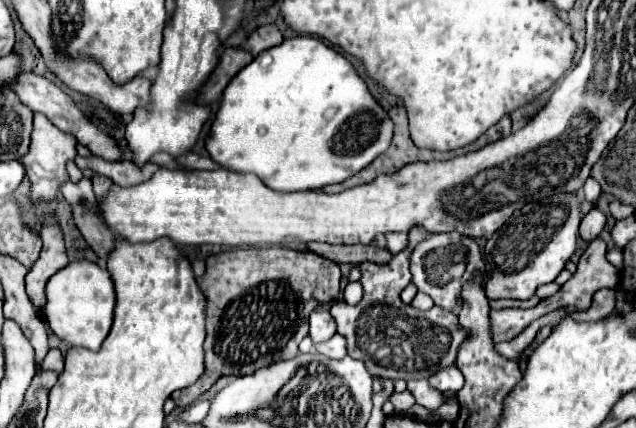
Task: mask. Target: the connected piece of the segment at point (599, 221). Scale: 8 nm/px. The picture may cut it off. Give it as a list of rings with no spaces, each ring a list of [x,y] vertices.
[[[592,208],[584,218],[582,218],[582,224],[580,224],[580,236],[588,242],[592,242],[594,238],[600,236],[600,232],[604,230],[606,226],[606,212],[602,212],[600,208]]]

